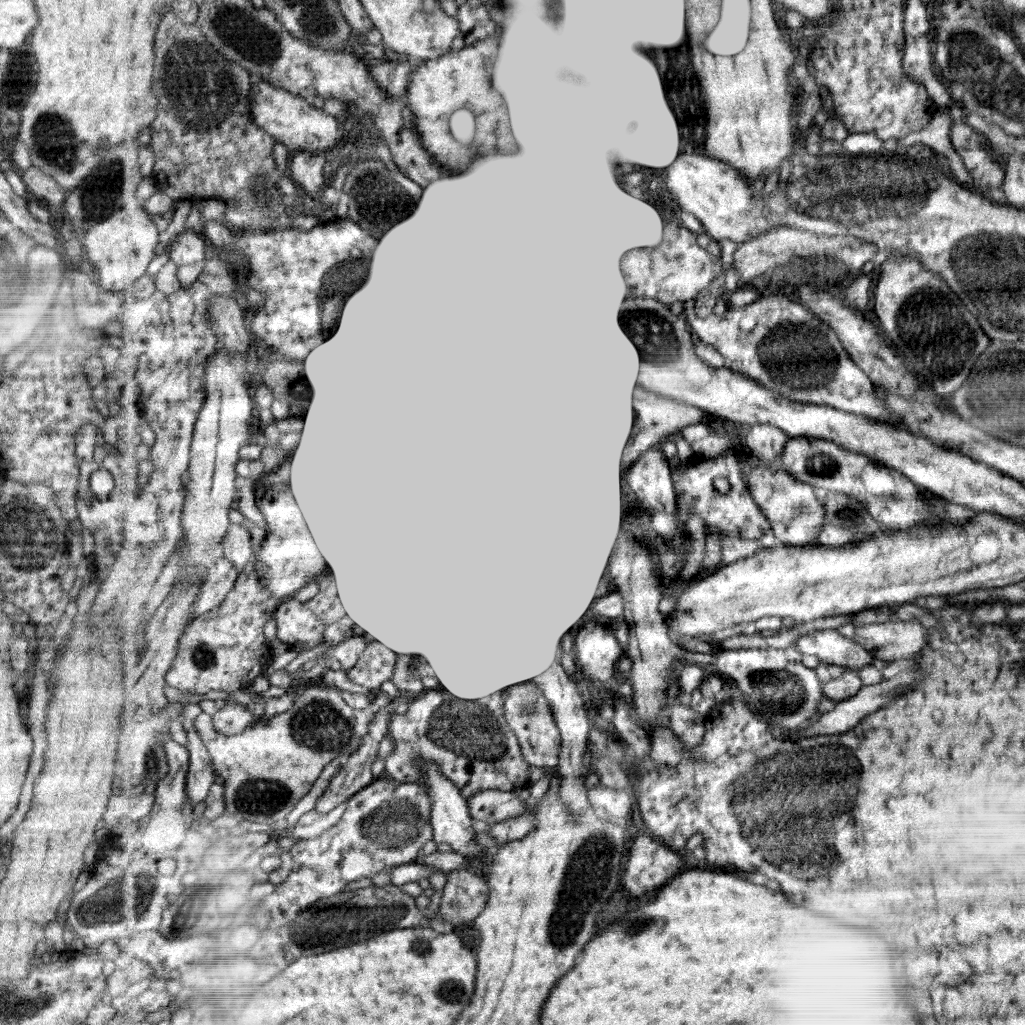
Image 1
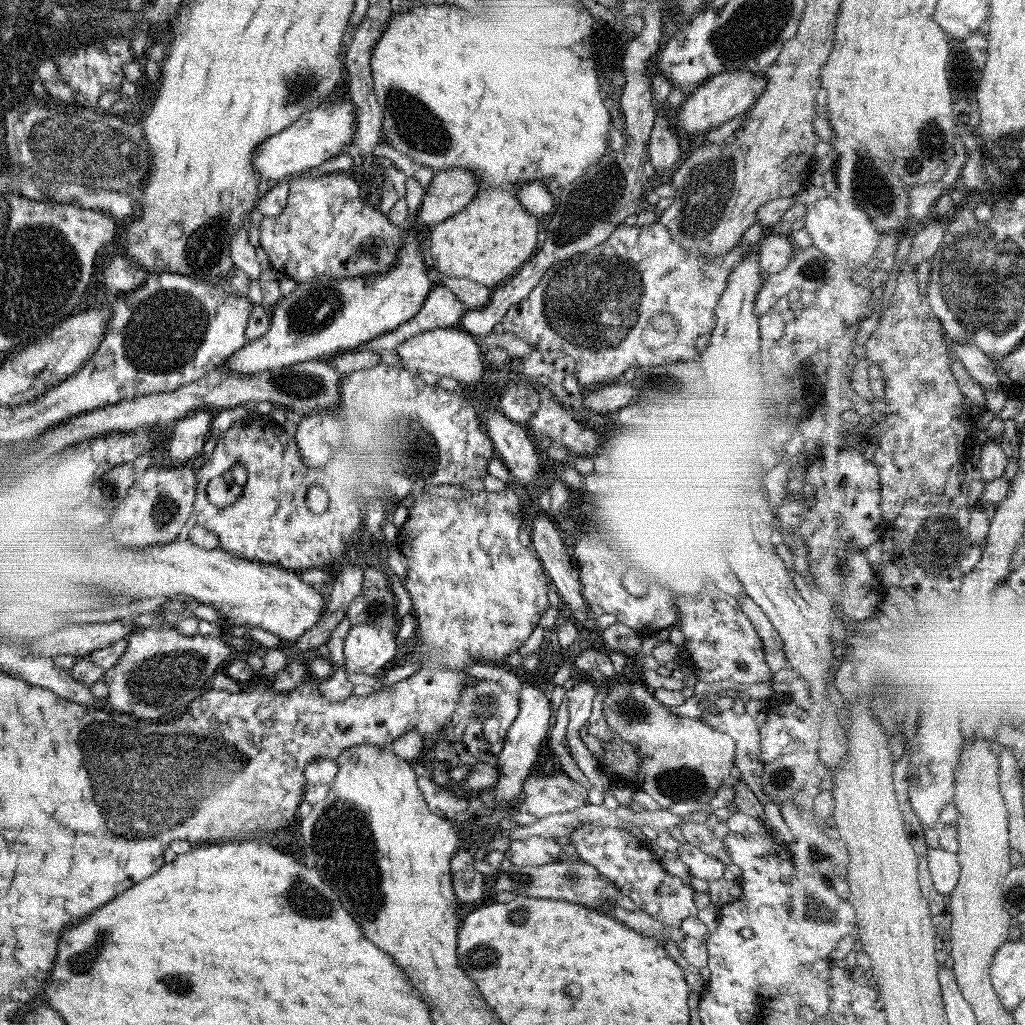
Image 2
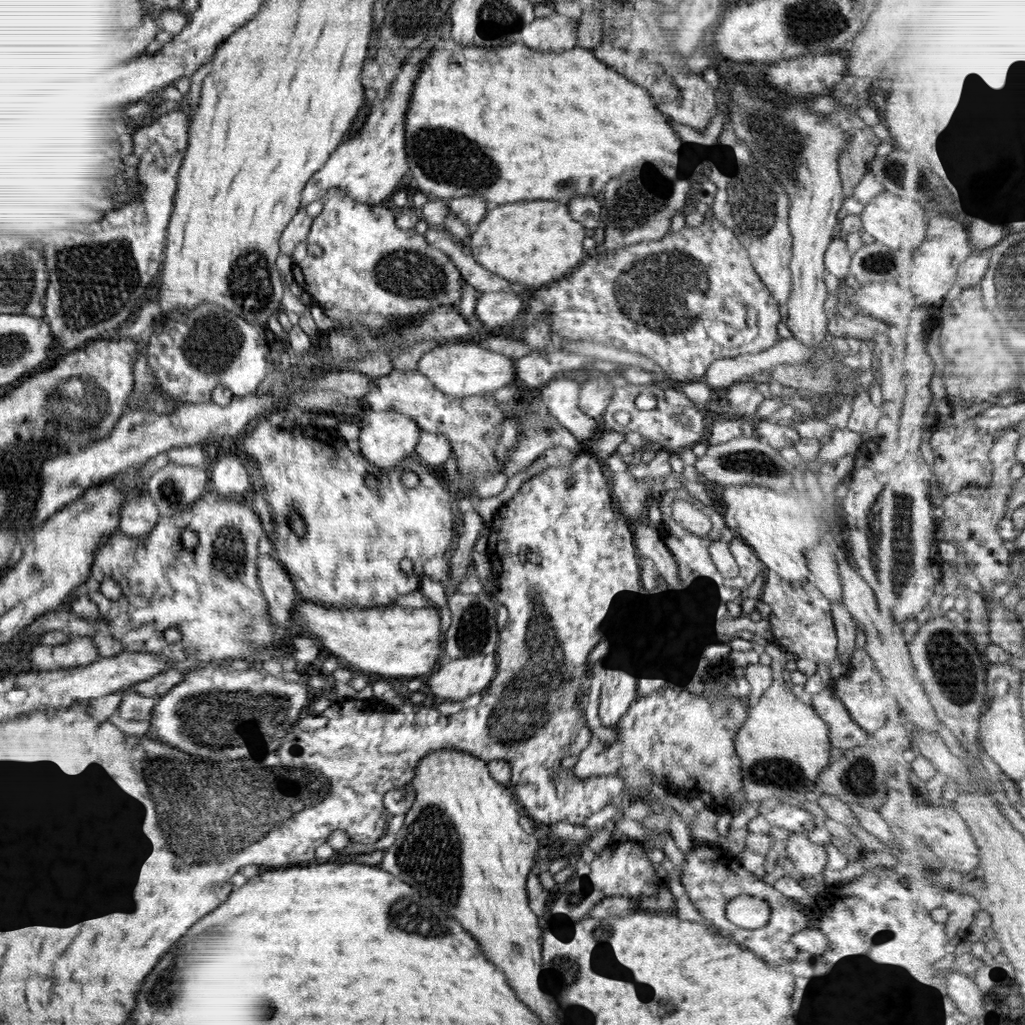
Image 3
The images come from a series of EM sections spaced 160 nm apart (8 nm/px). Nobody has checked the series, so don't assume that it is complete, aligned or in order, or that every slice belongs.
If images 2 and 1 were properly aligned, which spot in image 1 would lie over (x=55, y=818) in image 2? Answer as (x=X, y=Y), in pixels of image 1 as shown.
(x=891, y=848)

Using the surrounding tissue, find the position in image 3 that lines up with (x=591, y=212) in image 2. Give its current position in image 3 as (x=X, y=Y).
(x=640, y=206)

